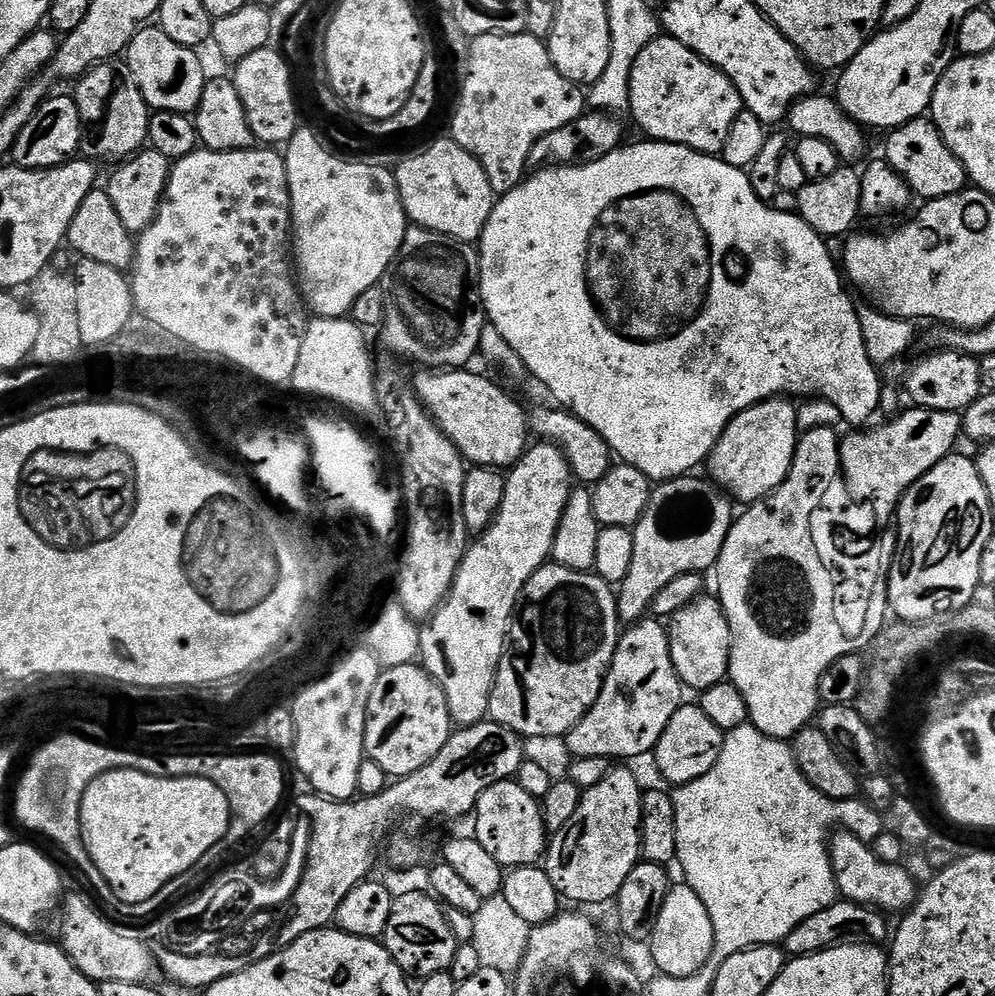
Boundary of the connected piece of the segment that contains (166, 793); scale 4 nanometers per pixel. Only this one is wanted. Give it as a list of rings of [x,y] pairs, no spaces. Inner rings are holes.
[[[116,768],[113,772],[102,774],[98,778],[94,778],[94,782],[90,782],[90,786],[86,790],[86,794],[82,798],[82,810],[80,811],[80,839],[87,850],[89,858],[94,862],[96,869],[100,871],[100,879],[106,885],[112,887],[112,892],[121,900],[125,906],[134,904],[147,904],[150,898],[154,898],[160,894],[162,886],[169,884],[174,878],[178,878],[186,870],[190,870],[199,860],[204,859],[206,850],[210,850],[210,846],[214,846],[226,834],[226,830],[232,821],[232,811],[228,805],[226,794],[222,794],[222,790],[218,790],[218,786],[214,786],[214,782],[210,782],[206,778],[198,778],[197,776],[178,776],[175,774],[161,774],[159,776],[151,776],[145,772],[138,770],[130,770],[129,768]]]

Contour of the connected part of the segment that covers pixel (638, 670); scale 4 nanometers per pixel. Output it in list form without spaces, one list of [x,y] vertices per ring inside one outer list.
[[[645,618],[631,625],[616,643],[616,653],[608,668],[598,702],[594,702],[582,722],[578,722],[578,726],[574,726],[567,734],[569,757],[578,760],[606,758],[610,762],[632,762],[628,760],[644,756],[647,752],[649,755],[662,738],[666,722],[670,722],[670,718],[674,718],[674,714],[682,706],[680,692],[682,693],[682,685],[670,658],[667,627],[656,618]]]

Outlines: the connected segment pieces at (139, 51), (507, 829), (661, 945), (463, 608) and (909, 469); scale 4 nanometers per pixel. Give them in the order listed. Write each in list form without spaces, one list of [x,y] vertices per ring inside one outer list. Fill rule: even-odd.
[[[145,26],[134,34],[128,44],[126,63],[149,109],[183,116],[195,113],[202,102],[206,83],[204,64],[196,56],[199,56],[197,49],[178,46],[178,42],[169,38],[159,26]]]
[[[515,778],[494,782],[494,786],[482,790],[474,809],[475,840],[505,870],[539,865],[546,852],[546,833],[540,806],[541,801],[526,794]]]
[[[677,884],[677,888],[676,885],[669,887],[666,902],[662,902],[650,943],[655,971],[680,979],[690,978],[705,966],[714,948],[714,926],[710,922],[710,914],[706,914],[706,906],[702,906],[702,898],[698,898],[687,884]]]
[[[536,442],[512,465],[510,471],[507,473],[504,485],[506,486],[506,494],[502,498],[502,506],[498,510],[498,514],[492,520],[492,525],[484,532],[479,533],[479,535],[469,543],[468,551],[464,553],[462,562],[456,571],[456,577],[452,583],[451,590],[448,592],[448,597],[444,599],[444,603],[440,605],[440,609],[438,609],[427,623],[420,628],[419,659],[422,661],[422,667],[446,694],[450,718],[452,719],[453,725],[459,726],[460,728],[469,728],[475,724],[485,723],[486,717],[488,716],[488,707],[490,706],[490,694],[492,693],[492,687],[496,681],[496,671],[500,665],[500,660],[504,657],[504,650],[508,639],[508,625],[511,624],[513,615],[516,611],[516,602],[519,600],[522,590],[526,586],[526,582],[530,582],[530,578],[537,570],[549,563],[552,555],[552,547],[554,546],[554,538],[558,530],[558,522],[562,518],[562,514],[566,508],[568,495],[572,493],[574,477],[572,468],[569,466],[568,460],[564,457],[564,452],[561,451],[560,448],[557,448],[555,444]]]
[[[915,406],[909,409],[909,412],[901,411],[895,418],[889,419],[892,421],[881,428],[852,430],[840,441],[840,471],[844,473],[844,486],[853,501],[871,507],[880,522],[891,521],[895,517],[906,490],[914,486],[922,474],[938,466],[942,458],[953,455],[955,448],[952,447],[962,436],[961,413]]]

